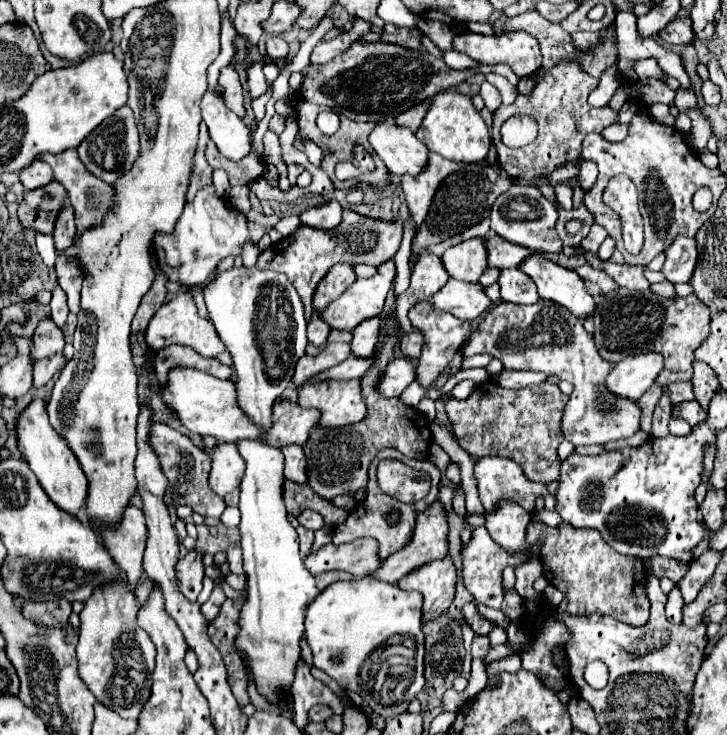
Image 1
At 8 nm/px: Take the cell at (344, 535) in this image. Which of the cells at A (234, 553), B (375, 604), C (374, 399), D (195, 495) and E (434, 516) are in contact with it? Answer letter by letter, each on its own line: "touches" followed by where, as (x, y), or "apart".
A: apart
B: apart
C: touches (396, 450)
D: apart
E: touches (412, 533)

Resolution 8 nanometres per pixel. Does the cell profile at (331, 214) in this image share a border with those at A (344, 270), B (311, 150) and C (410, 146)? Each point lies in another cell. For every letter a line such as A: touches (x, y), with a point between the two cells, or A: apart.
A: apart
B: apart
C: apart

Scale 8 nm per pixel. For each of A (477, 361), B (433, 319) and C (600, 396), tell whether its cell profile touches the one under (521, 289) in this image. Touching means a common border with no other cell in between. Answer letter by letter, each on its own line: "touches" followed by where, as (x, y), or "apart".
A: apart
B: apart
C: touches (520, 303)

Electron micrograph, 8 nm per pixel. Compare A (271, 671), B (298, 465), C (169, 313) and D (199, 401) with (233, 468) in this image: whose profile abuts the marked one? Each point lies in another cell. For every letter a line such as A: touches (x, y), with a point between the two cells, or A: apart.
A: touches (243, 461)
B: apart
C: apart
D: touches (226, 441)

